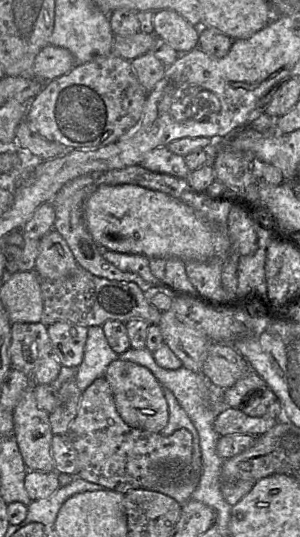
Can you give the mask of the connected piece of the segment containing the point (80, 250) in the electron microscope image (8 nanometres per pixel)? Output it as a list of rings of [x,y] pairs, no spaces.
[[[134,165],[124,169],[98,171],[82,175],[67,182],[52,202],[56,216],[53,229],[56,230],[67,242],[67,245],[80,267],[97,277],[119,282],[133,282],[143,292],[147,291],[153,285],[144,281],[138,274],[119,270],[113,264],[105,260],[100,254],[97,244],[94,242],[87,228],[85,220],[85,202],[99,186],[135,184],[136,181],[148,171],[149,170],[142,166]]]

